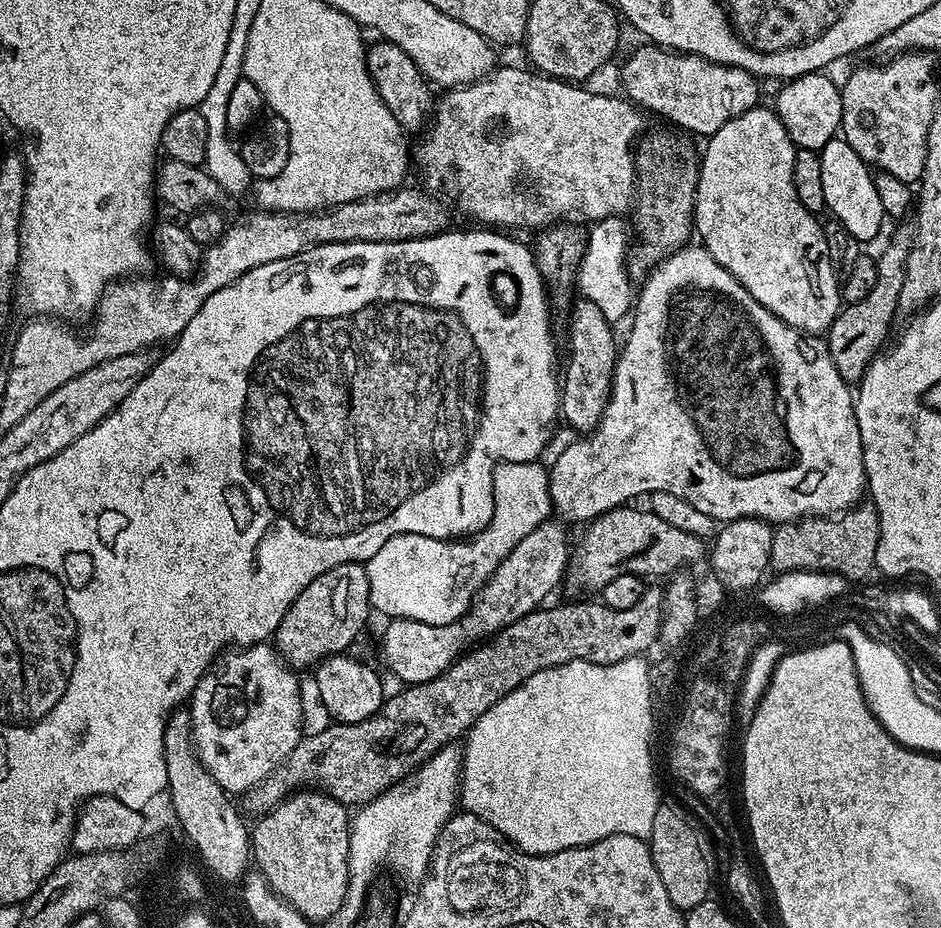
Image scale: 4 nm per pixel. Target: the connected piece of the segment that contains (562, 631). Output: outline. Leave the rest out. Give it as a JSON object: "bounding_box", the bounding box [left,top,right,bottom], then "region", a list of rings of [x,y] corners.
{"bounding_box":[242,587,664,814],"region":[[[645,587],[644,593],[638,598],[638,602],[634,602],[634,606],[630,606],[630,610],[607,608],[603,602],[572,603],[576,604],[560,604],[557,608],[541,606],[535,612],[526,614],[518,622],[495,633],[490,642],[481,643],[467,654],[461,655],[456,663],[447,668],[438,678],[425,684],[405,687],[400,690],[404,692],[396,692],[393,696],[391,693],[385,699],[383,706],[368,720],[349,724],[332,722],[329,723],[329,728],[324,728],[313,736],[301,735],[298,746],[290,750],[288,757],[261,784],[256,784],[249,792],[243,793],[242,800],[245,808],[243,811],[256,812],[255,814],[273,812],[293,792],[311,788],[333,796],[338,803],[345,806],[366,805],[371,800],[377,800],[387,788],[415,772],[438,749],[459,741],[459,736],[463,732],[465,735],[476,723],[478,717],[486,714],[486,710],[490,710],[494,702],[513,692],[519,684],[524,684],[526,678],[547,668],[562,666],[575,660],[590,663],[598,660],[601,664],[622,662],[631,656],[647,653],[647,648],[652,643],[654,645],[657,643],[660,635],[660,613],[664,611],[664,598],[659,587]]]}

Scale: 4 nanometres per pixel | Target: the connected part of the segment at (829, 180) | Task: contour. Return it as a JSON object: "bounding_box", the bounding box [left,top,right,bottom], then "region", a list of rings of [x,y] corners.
{"bounding_box":[818,138,886,242],"region":[[[843,138],[826,142],[818,155],[822,166],[822,191],[826,194],[824,206],[829,213],[832,211],[831,219],[842,225],[855,240],[867,242],[874,239],[880,232],[880,223],[885,223],[886,217],[872,181],[873,169]]]}

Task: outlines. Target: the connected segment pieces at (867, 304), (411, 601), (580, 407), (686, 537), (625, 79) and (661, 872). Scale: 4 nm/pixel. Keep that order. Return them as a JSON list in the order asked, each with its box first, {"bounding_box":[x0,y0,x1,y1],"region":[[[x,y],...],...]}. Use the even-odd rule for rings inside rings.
[{"bounding_box":[826,227,912,386],"region":[[[911,227],[900,228],[889,238],[888,245],[881,250],[880,256],[875,257],[878,279],[874,282],[874,290],[870,290],[870,294],[866,294],[862,302],[844,304],[835,322],[828,328],[826,333],[828,353],[834,366],[838,368],[838,374],[850,386],[864,377],[868,363],[885,347],[884,339],[888,336],[888,327],[891,326],[892,319],[898,316],[904,267],[912,249],[912,233]]]},{"bounding_box":[366,462,553,626],"region":[[[501,462],[497,464],[494,470],[494,514],[483,530],[475,533],[475,535],[465,539],[463,542],[456,538],[435,540],[434,538],[426,538],[422,534],[398,534],[394,538],[390,538],[390,542],[386,542],[386,546],[382,546],[382,550],[378,550],[378,554],[374,554],[366,561],[368,581],[370,582],[369,605],[375,611],[377,608],[380,612],[392,612],[388,614],[401,620],[421,620],[434,626],[446,626],[447,624],[457,623],[461,616],[467,614],[468,607],[472,605],[472,599],[476,596],[477,590],[494,574],[494,570],[502,562],[502,558],[506,558],[506,554],[510,554],[510,550],[514,550],[514,546],[518,546],[518,542],[522,542],[522,538],[526,538],[526,534],[530,534],[530,530],[534,530],[540,524],[545,523],[553,515],[552,499],[548,493],[548,468],[542,465],[543,463],[540,462],[510,462],[509,464]]]},{"bounding_box":[560,298,618,434],"region":[[[583,298],[573,299],[568,314],[568,365],[562,368],[560,416],[576,434],[587,434],[598,426],[612,393],[618,336],[616,340],[612,333],[614,324],[603,316],[594,302]]]},{"bounding_box":[562,506,706,598],"region":[[[621,506],[602,513],[583,529],[584,537],[571,549],[568,570],[562,581],[563,587],[580,598],[583,592],[603,593],[606,582],[614,582],[618,574],[634,574],[641,578],[664,576],[668,578],[679,571],[683,564],[696,564],[705,559],[706,544],[692,532],[655,516],[643,512],[636,506]]]},{"bounding_box":[620,42,761,138],"region":[[[651,42],[641,43],[641,48],[636,48],[628,56],[624,64],[624,73],[620,80],[624,83],[623,95],[641,109],[649,108],[668,120],[673,120],[677,129],[685,133],[697,132],[701,138],[707,138],[722,130],[730,118],[738,118],[738,114],[746,114],[746,110],[757,107],[761,103],[760,88],[757,77],[750,75],[746,70],[735,68],[729,64],[711,64],[700,56],[689,56],[682,52],[673,52],[659,47]]]},{"bounding_box":[647,803,714,910],"region":[[[661,803],[658,814],[654,814],[654,826],[647,841],[658,878],[662,878],[662,886],[666,886],[666,894],[670,894],[670,902],[674,902],[676,908],[687,910],[709,899],[714,844],[709,833],[707,836],[700,829],[699,822],[682,805]]]}]

